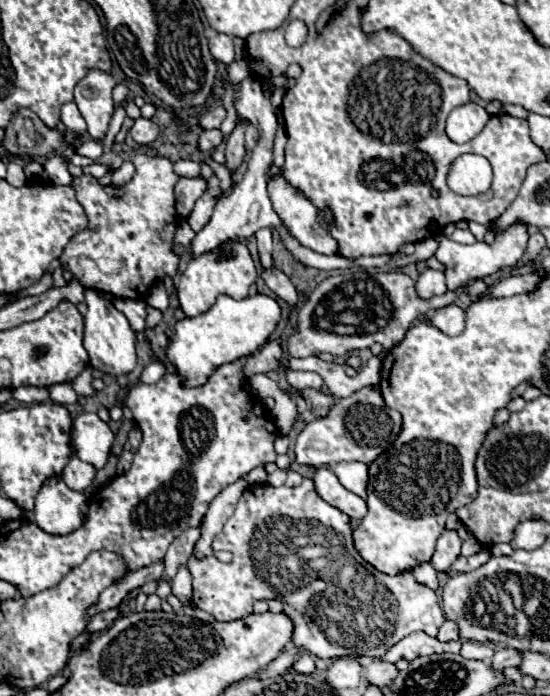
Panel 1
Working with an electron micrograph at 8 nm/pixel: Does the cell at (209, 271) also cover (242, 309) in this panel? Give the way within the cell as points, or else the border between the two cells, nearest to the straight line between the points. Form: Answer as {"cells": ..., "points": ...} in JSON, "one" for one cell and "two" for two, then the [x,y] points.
{"cells":"two","points":[[182,316],[196,318],[203,315],[213,307],[217,298],[222,295],[230,296],[235,300],[242,300],[252,293]]}

